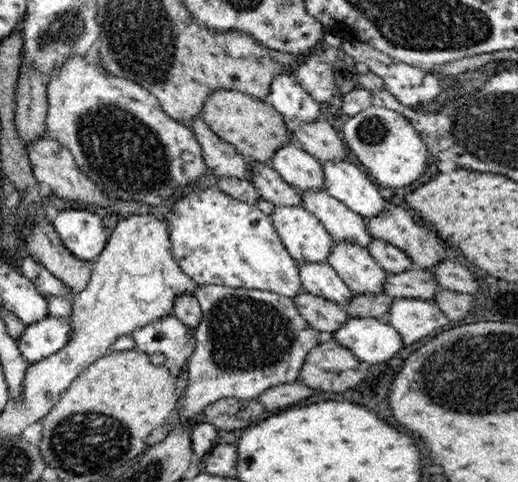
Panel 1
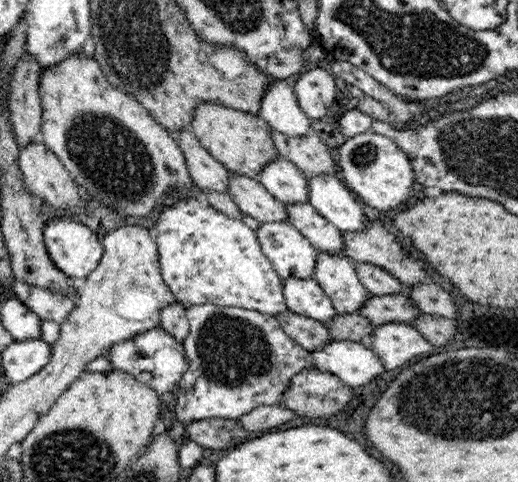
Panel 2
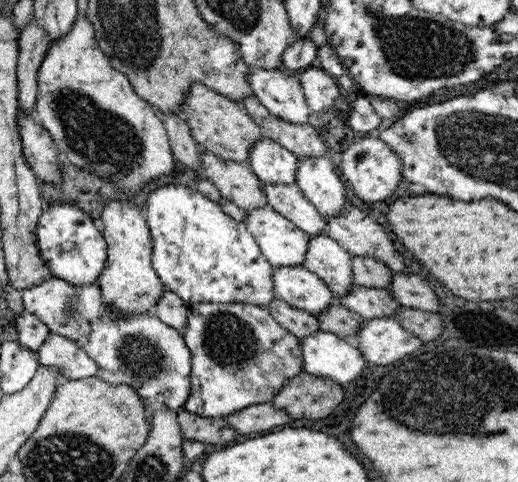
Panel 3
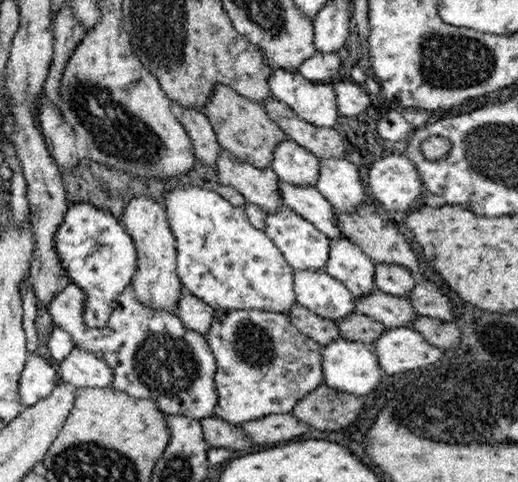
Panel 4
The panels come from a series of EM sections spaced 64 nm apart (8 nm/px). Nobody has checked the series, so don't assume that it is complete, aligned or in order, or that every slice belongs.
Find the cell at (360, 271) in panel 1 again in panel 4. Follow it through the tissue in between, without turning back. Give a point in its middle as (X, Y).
(347, 263)

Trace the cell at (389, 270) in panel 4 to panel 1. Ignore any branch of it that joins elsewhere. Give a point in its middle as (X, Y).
(391, 260)

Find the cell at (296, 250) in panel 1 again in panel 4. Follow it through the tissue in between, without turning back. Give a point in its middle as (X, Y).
(305, 249)

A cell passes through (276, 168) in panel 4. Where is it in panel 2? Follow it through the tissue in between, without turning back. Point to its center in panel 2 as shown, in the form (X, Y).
(280, 179)

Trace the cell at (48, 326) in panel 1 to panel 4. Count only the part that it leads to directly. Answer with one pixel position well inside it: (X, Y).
(39, 377)

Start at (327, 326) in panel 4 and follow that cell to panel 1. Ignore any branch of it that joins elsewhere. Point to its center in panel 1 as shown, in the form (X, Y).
(325, 316)

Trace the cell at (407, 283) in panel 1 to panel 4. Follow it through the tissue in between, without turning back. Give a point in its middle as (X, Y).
(393, 312)

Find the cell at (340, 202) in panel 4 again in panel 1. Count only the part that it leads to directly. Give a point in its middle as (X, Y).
(343, 182)

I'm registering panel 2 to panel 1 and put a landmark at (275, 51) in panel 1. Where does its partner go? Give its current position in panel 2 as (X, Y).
(270, 73)

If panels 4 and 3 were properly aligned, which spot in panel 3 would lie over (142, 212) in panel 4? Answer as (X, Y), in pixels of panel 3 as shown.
(116, 205)

